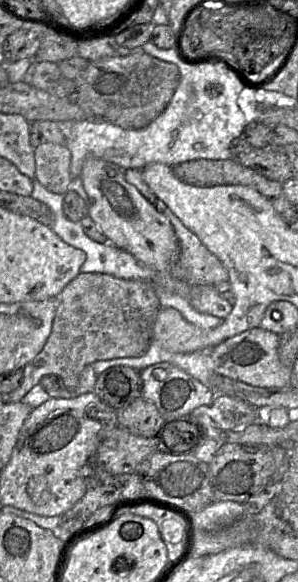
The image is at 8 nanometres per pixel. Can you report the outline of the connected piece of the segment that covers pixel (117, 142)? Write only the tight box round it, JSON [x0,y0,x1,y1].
[59,41,249,201]

